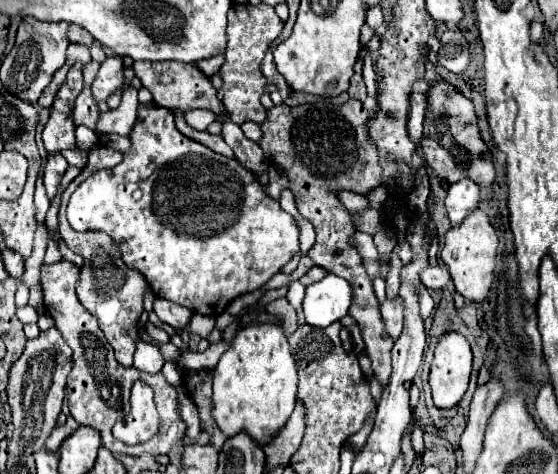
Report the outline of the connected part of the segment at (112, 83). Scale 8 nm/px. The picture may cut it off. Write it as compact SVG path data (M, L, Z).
M118 56L108 58L102 64L102 68L100 68L100 72L92 84L92 92L94 92L96 100L100 102L100 100L106 100L108 94L114 92L120 84L122 84L122 60Z

